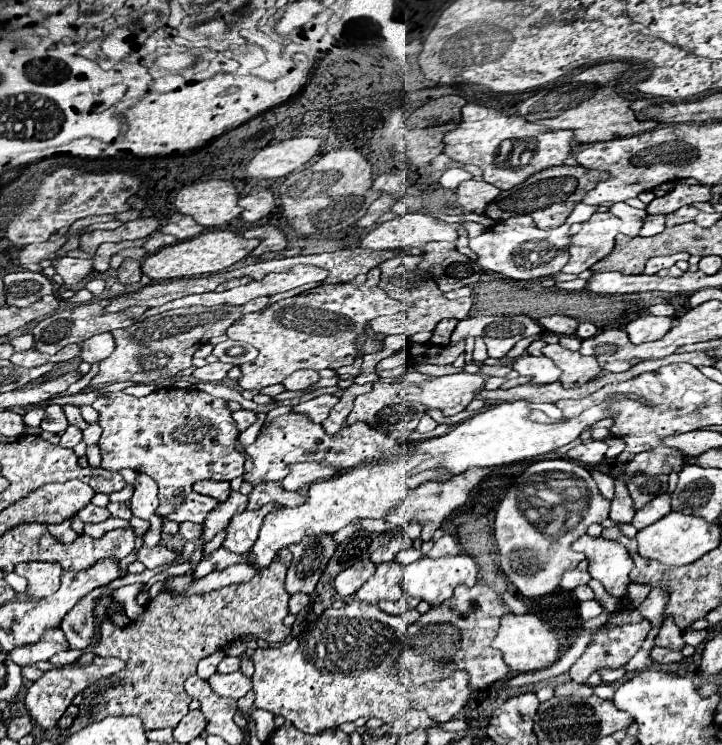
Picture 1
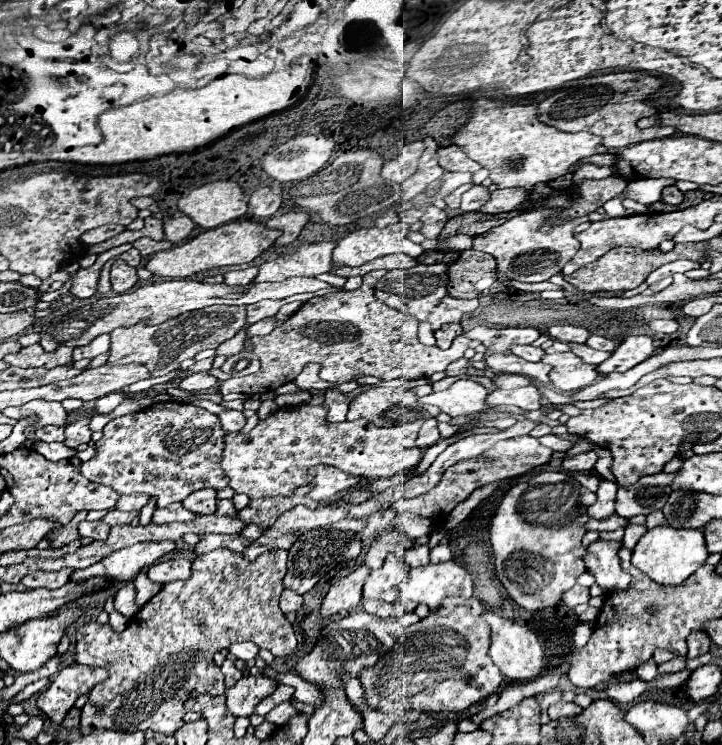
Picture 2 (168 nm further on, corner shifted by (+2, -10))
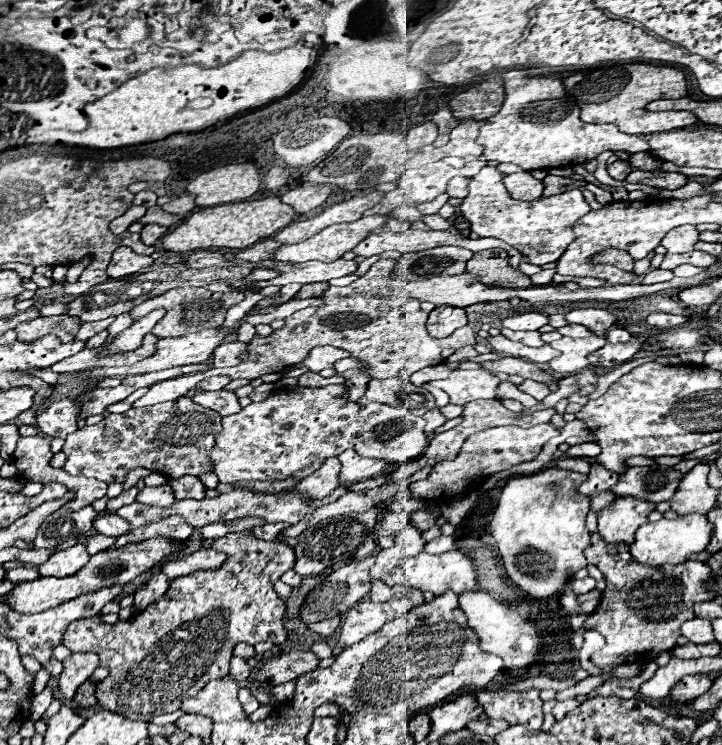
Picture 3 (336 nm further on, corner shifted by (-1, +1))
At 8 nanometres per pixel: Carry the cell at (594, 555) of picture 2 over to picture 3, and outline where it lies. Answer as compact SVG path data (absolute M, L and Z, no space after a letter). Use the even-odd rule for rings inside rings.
M616 497L614 503L598 511L598 533L610 547L618 543L630 545L640 525L648 523L648 515L656 503L636 501L634 497Z

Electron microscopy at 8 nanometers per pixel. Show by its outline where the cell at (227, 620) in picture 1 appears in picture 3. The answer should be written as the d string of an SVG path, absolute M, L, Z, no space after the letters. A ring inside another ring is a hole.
M250 531L228 533L212 543L216 551L228 553L226 563L216 571L198 571L188 577L174 579L168 593L146 611L138 613L128 621L116 625L100 623L98 617L80 619L68 625L62 643L72 653L94 652L100 657L100 665L110 667L110 675L98 683L96 697L98 705L124 715L130 721L150 721L162 713L174 713L180 709L182 701L194 697L208 681L228 675L230 657L236 643L256 645L260 641L270 641L280 645L286 641L284 627L284 601L274 591L274 581L284 575L284 571L294 567L294 549L282 543L256 539Z

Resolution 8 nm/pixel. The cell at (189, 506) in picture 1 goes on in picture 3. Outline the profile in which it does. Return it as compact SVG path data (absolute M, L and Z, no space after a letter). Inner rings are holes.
M168 483L166 485L160 485L160 487L144 487L136 495L136 501L146 503L146 505L168 507L174 501L174 493L172 493L172 487Z

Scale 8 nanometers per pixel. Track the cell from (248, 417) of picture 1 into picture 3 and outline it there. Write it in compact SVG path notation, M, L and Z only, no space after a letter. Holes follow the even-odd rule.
M226 389L196 393L196 395L192 397L192 401L196 401L196 405L208 407L208 409L220 413L222 417L234 415L234 413L238 413L238 411L242 409L240 403L238 403L238 397L236 397L232 391L226 391Z

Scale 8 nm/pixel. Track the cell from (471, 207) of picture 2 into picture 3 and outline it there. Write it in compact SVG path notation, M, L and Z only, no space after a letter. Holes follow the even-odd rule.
M486 165L476 177L470 179L470 193L460 205L460 212L472 223L472 231L478 237L490 235L506 241L508 245L528 255L530 263L534 265L558 261L566 247L574 241L572 223L590 211L590 205L586 203L582 191L568 189L554 197L540 197L536 201L516 201L506 191L502 179L504 173L500 173L498 167L492 165Z

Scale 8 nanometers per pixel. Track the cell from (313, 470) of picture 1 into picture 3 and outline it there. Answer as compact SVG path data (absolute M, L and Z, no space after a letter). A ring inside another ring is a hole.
M352 449L340 453L340 461L342 461L342 471L340 471L342 485L352 485L352 483L358 483L358 481L364 481L370 477L378 477L378 475L386 473L386 469L390 467L388 461L366 459L366 457L360 457Z

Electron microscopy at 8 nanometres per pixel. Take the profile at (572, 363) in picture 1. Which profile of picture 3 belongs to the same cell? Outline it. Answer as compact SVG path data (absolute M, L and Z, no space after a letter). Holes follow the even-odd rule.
M588 335L582 339L572 339L572 337L562 337L558 341L552 341L550 345L560 351L556 359L550 361L550 369L558 375L574 375L580 373L582 369L588 369L588 355L598 351L606 343L604 337L598 335Z

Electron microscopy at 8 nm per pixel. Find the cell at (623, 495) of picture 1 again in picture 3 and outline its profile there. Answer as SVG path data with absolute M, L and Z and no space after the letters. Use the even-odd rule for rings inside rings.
M592 463L592 469L588 473L588 479L578 487L578 491L582 495L592 495L596 491L610 491L610 487L616 485L616 481L618 481L618 475L616 473L604 469L598 463Z

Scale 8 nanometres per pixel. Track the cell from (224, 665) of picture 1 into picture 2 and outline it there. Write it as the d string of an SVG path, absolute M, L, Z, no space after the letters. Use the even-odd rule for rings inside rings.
M225 660L223 662L223 666L221 666L221 672L223 672L223 676L225 676L225 686L229 688L229 686L233 686L243 674L241 674L241 670L231 662L231 660Z

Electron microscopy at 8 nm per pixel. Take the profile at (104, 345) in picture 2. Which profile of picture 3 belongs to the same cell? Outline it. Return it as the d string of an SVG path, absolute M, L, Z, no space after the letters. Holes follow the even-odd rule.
M114 317L110 319L104 319L104 321L96 321L96 323L82 323L80 331L76 333L76 339L82 339L82 341L88 341L90 337L94 337L96 333L108 329L108 325L114 321Z

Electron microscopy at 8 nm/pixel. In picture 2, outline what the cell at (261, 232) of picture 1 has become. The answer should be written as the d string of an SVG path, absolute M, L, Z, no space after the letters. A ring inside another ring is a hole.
M297 210L297 212L287 212L287 214L277 214L269 220L265 220L265 228L271 228L271 230L281 230L281 236L275 240L275 248L283 248L291 242L297 240L299 232L303 230L305 222L307 222L307 214Z

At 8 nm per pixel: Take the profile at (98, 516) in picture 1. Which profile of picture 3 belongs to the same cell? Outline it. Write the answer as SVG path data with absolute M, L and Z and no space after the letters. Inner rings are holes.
M98 515L94 521L94 527L98 529L98 533L114 537L114 539L130 531L128 521L124 521L120 515Z

